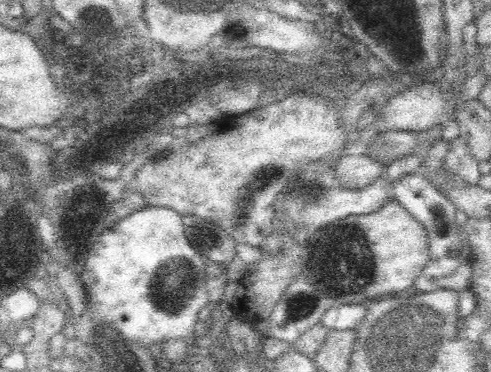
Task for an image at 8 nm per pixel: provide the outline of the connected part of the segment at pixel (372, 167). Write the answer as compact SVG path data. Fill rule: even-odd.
M340 156L338 164L334 164L334 176L340 186L350 190L362 190L370 186L378 176L386 174L384 164L374 156Z

